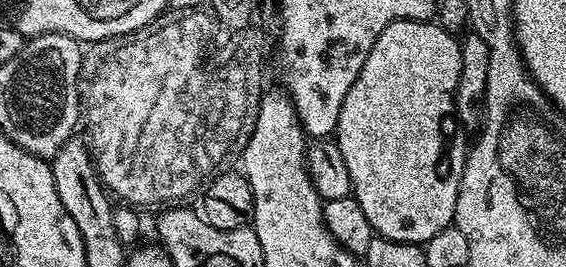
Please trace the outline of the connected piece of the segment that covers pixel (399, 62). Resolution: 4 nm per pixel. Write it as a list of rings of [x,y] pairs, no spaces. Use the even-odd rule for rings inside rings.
[[[400,19],[379,33],[355,85],[347,89],[335,142],[351,177],[352,198],[359,201],[359,209],[367,213],[367,221],[382,239],[423,245],[439,229],[453,223],[467,154],[467,142],[457,132],[455,96],[460,72],[461,44],[456,34],[449,34],[433,21]]]

